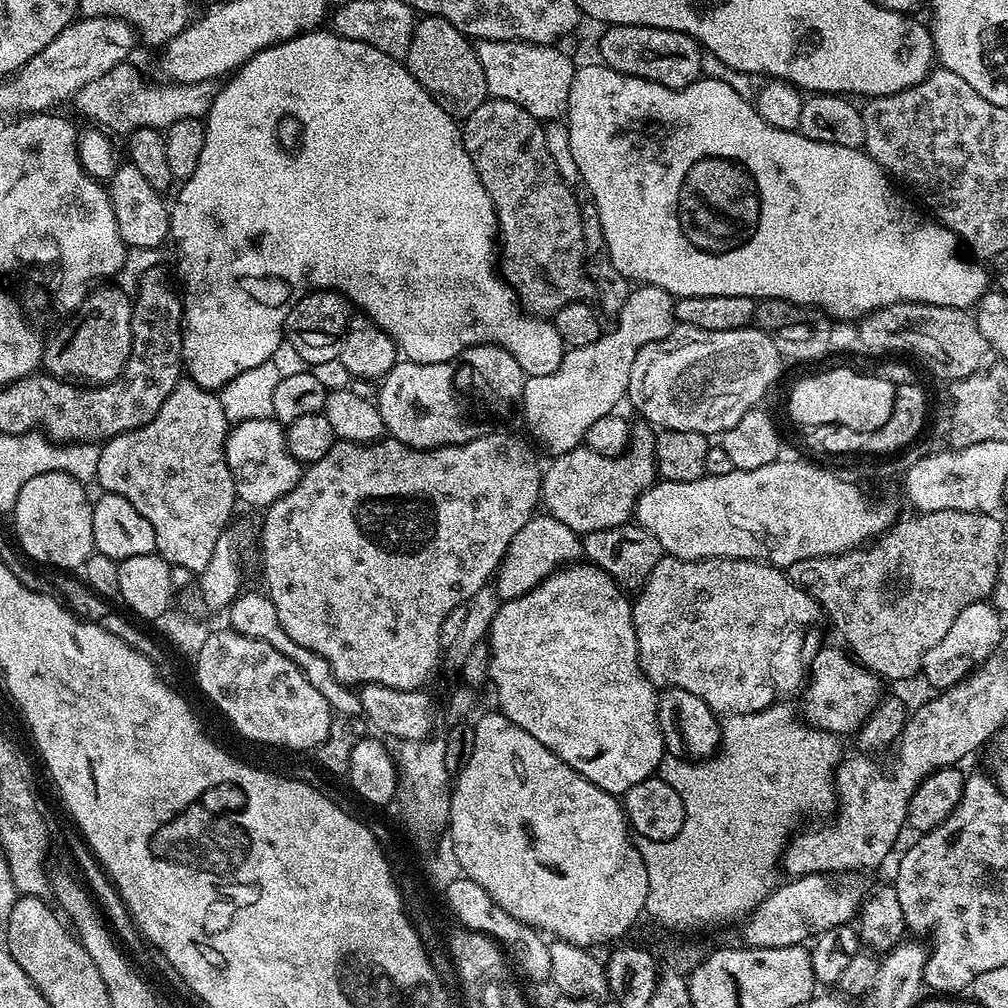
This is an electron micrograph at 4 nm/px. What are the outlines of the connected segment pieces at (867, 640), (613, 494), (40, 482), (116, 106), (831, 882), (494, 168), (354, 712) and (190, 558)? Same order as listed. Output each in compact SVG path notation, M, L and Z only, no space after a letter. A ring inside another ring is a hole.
M934 510L913 517L913 520L901 519L893 524L867 546L837 556L802 558L802 562L794 562L786 570L799 588L816 599L823 615L832 616L832 624L840 631L851 655L888 682L919 673L924 667L926 650L931 650L946 630L950 630L954 618L958 618L966 606L991 597L998 576L1002 534L1006 531L995 515L986 512Z
M647 422L632 424L632 438L628 442L628 449L620 456L606 458L586 446L579 446L568 453L555 457L552 465L545 467L540 481L542 504L547 515L558 518L562 526L570 526L578 534L606 530L619 524L629 523L633 519L638 498L657 479L656 470L656 432L653 425Z
M43 472L22 486L10 519L16 523L20 548L30 559L62 568L58 570L83 569L86 558L94 551L92 505L84 488L87 487L81 481L65 472Z
M128 62L120 64L114 70L102 74L102 78L94 78L94 82L86 82L86 86L82 86L74 98L74 104L80 107L82 115L97 120L95 123L105 129L113 128L123 134L134 132L140 127L167 130L182 118L199 120L207 117L218 91L213 81L207 80L201 84L147 84L143 74L130 65Z
M828 874L799 876L781 883L743 921L743 943L750 948L781 948L804 944L834 926L852 924L863 904L866 888L860 885L861 877L849 875L839 884L839 879Z
M491 98L484 100L482 106L478 106L478 110L474 110L474 114L463 117L462 131L464 133L464 149L466 154L470 154L470 162L474 162L474 170L478 170L478 178L482 178L482 186L486 186L496 211L496 223L498 225L498 271L504 277L504 281L512 288L512 291L516 293L516 298L519 300L521 308L529 316L551 318L556 315L558 310L562 310L562 306L566 306L564 300L568 302L568 296L576 296L576 292L572 292L572 288L580 288L580 284L584 284L584 280L580 280L580 277L585 274L584 255L580 253L580 239L583 238L582 222L580 221L581 201L579 199L576 200L575 194L572 193L575 191L564 181L562 174L558 174L558 166L554 166L554 158L550 158L550 150L546 150L544 124L529 114L521 105Z
M247 592L237 596L230 609L232 631L244 634L246 638L258 638L262 642L268 642L270 646L274 646L274 650L286 654L286 658L290 658L290 662L294 662L300 667L302 674L306 674L306 682L310 682L310 686L314 686L314 690L318 690L318 694L322 694L322 698L326 698L333 713L344 718L359 717L362 713L359 691L344 685L334 674L334 670L330 670L330 662L326 662L326 658L298 646L289 638L286 630L282 630L282 622L278 622L278 610L274 610L274 602L268 599L267 595L260 593L259 596L256 592Z
M181 378L174 386L170 398L166 398L166 402L162 402L162 410L158 410L158 414L154 414L154 418L149 424L124 432L121 436L113 436L100 448L95 483L101 484L99 487L105 492L122 494L122 498L126 498L126 502L130 502L130 506L134 506L134 510L138 510L138 514L142 514L142 518L146 518L146 522L150 522L150 526L154 526L156 552L173 568L185 568L193 574L199 574L202 570L206 570L206 562L210 562L210 554L214 554L214 546L218 542L218 538L223 534L224 529L229 527L231 520L228 519L232 516L232 507L237 507L238 504L234 478L230 474L230 466L226 462L224 453L224 443L228 440L229 431L230 425L222 412L219 395L215 391L203 388L200 384L195 384L190 378Z

